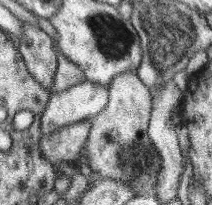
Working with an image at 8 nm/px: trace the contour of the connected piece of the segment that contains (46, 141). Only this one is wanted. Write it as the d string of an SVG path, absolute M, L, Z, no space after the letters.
M83 119L75 124L61 127L51 134L41 132L39 145L43 157L55 166L60 164L62 160L72 164L75 156L81 156L81 149L88 142L91 128L92 119Z

